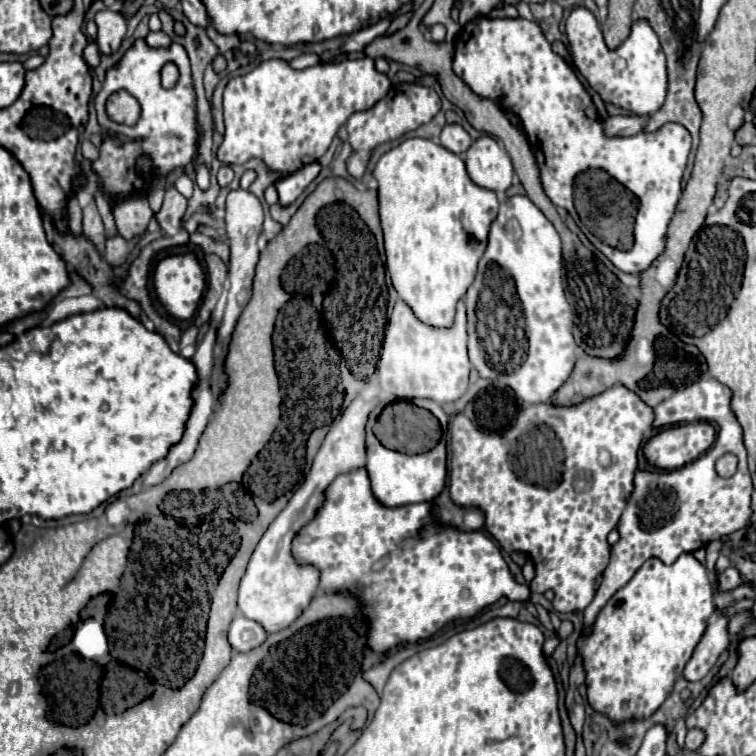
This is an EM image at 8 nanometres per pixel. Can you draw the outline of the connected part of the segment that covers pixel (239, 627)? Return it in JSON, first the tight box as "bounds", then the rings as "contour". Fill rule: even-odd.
{"bounds":[228,615,268,651],"contour":[[[238,615],[228,631],[228,641],[232,645],[232,649],[236,651],[248,651],[254,649],[256,645],[262,645],[266,641],[268,633],[264,633],[262,625],[256,625],[256,621],[248,621],[246,617]]]}

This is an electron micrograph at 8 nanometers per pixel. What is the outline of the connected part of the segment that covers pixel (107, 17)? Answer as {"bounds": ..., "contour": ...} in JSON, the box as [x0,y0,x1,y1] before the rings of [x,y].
{"bounds":[96,11,126,55],"contour":[[[100,11],[96,15],[96,25],[98,25],[98,47],[102,55],[110,55],[114,51],[118,51],[118,47],[122,45],[122,39],[126,35],[126,21],[120,13],[116,11]]]}

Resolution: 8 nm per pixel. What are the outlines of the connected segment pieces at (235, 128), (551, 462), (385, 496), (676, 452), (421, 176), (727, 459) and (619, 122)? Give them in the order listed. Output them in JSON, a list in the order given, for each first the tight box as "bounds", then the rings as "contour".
[{"bounds":[218,57,390,175],"contour":[[[370,57],[362,59],[344,59],[340,63],[318,63],[314,67],[296,71],[286,61],[270,59],[260,63],[254,71],[230,79],[224,89],[224,121],[226,133],[218,149],[218,159],[226,165],[246,163],[256,157],[262,159],[268,171],[292,175],[304,165],[318,161],[330,147],[338,129],[348,121],[356,111],[366,111],[374,107],[390,89],[390,79],[384,73],[378,73]]]},{"bounds":[450,385,652,611],"contour":[[[622,385],[610,387],[602,395],[574,407],[554,407],[546,403],[528,405],[518,415],[514,427],[504,435],[480,433],[466,415],[458,413],[450,427],[450,495],[458,505],[478,505],[484,511],[486,529],[504,551],[524,551],[532,557],[536,577],[530,589],[534,593],[554,591],[552,605],[556,611],[584,611],[596,595],[596,577],[608,565],[610,545],[606,537],[616,527],[626,499],[632,493],[638,451],[644,441],[646,425],[648,431],[652,431],[652,419],[652,407]]]},{"bounds":[366,439,446,507],"contour":[[[366,439],[368,463],[366,471],[372,481],[376,499],[386,507],[400,507],[408,503],[426,503],[440,495],[446,485],[446,443],[440,441],[432,451],[420,455],[404,455],[380,445],[378,439]]]},{"bounds":[644,421,716,469],"contour":[[[698,421],[658,431],[644,447],[650,465],[658,469],[678,469],[694,461],[712,447],[716,431],[710,423]]]},{"bounds":[372,139,498,329],"contour":[[[406,139],[398,147],[384,153],[372,175],[378,179],[380,221],[384,231],[386,267],[398,297],[426,325],[448,329],[452,327],[456,305],[466,295],[468,285],[476,277],[480,257],[486,249],[488,229],[498,213],[498,197],[494,191],[482,189],[464,171],[460,155],[444,149],[430,139]]]},{"bounds":[716,453,738,477],"contour":[[[726,453],[724,457],[720,457],[720,459],[716,461],[716,471],[718,471],[718,475],[722,475],[722,477],[734,475],[736,463],[738,463],[738,459],[736,459],[732,453]]]},{"bounds":[604,115,648,135],"contour":[[[628,115],[628,117],[608,117],[604,119],[606,125],[606,135],[638,135],[644,131],[648,123],[648,115]]]}]

